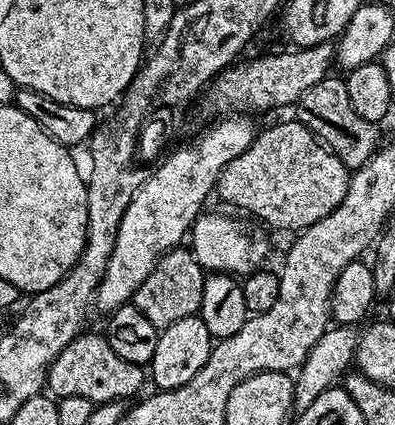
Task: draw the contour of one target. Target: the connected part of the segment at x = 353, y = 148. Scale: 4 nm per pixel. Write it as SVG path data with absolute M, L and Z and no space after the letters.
M336 75L324 77L319 83L315 83L315 87L311 87L311 91L301 96L295 106L297 112L295 117L352 171L358 169L360 165L367 164L376 151L379 144L378 126L355 112L355 107L351 107L351 99L347 96L345 77L337 76L339 77Z

